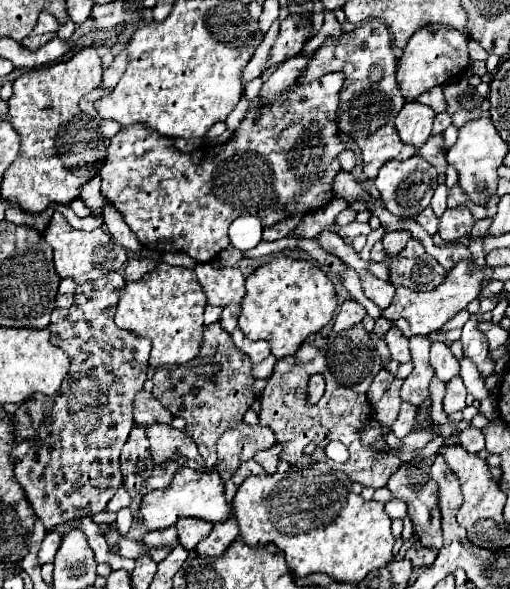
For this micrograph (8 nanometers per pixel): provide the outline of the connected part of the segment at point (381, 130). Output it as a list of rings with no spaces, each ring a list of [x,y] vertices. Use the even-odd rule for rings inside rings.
[[[372,19],[356,31],[344,33],[340,39],[326,39],[324,45],[318,51],[314,51],[310,65],[306,67],[304,75],[298,79],[298,81],[314,81],[316,77],[332,73],[332,71],[342,71],[346,75],[344,89],[340,93],[336,123],[338,123],[338,129],[354,137],[354,141],[362,149],[364,177],[368,177],[368,181],[378,175],[384,163],[392,159],[408,159],[416,155],[416,149],[412,145],[406,145],[400,141],[394,127],[396,113],[402,109],[402,97],[394,93],[398,91],[394,69],[396,69],[396,57],[392,53],[390,33],[382,21]],[[372,67],[384,69],[384,79],[378,85],[374,85],[368,77]]]

